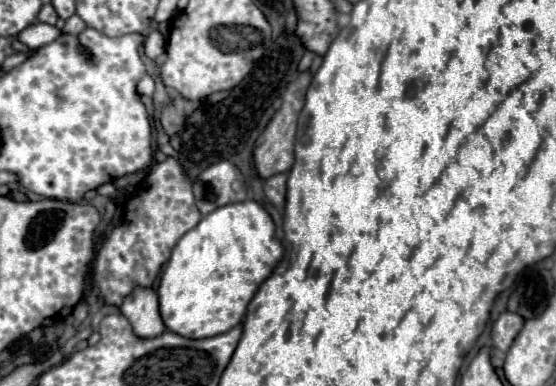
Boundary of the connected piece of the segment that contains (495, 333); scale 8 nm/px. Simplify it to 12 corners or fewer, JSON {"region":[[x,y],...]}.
{"region":[[502,312],[492,324],[492,346],[508,352],[524,324],[516,312]]}

